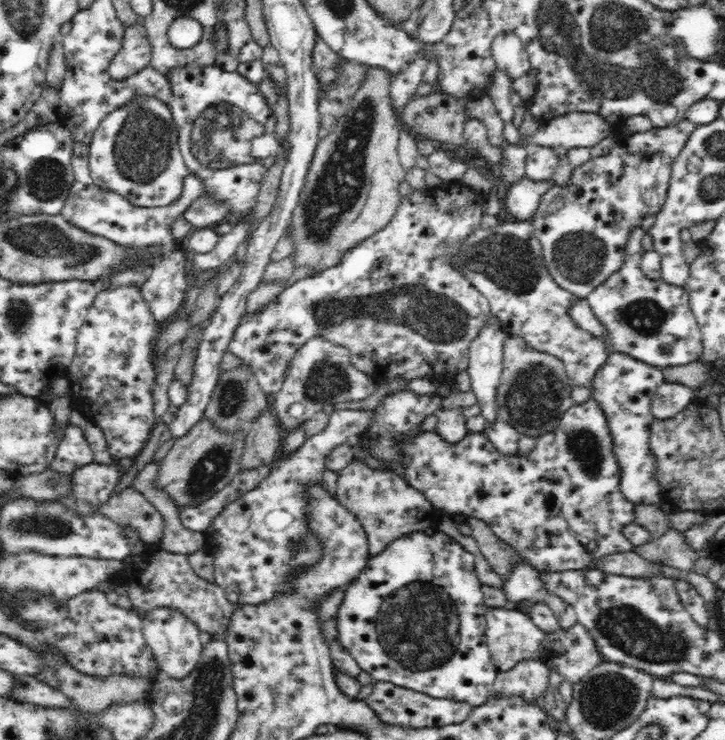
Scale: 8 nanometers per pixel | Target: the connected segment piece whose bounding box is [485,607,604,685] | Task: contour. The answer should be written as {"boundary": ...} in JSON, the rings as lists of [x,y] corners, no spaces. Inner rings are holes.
{"boundary":[[[487,607],[485,612],[486,638],[492,662],[497,671],[506,672],[514,668],[520,661],[536,660],[542,661],[548,670],[553,670],[563,677],[563,680],[573,685],[580,682],[595,666],[604,662],[600,651],[594,645],[590,633],[580,625],[576,624],[572,630],[563,632],[561,629],[552,633],[543,632],[537,628],[531,616],[514,608],[506,610],[504,607]]]}

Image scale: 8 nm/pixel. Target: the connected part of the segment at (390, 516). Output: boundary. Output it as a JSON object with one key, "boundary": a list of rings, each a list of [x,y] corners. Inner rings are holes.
{"boundary":[[[353,460],[339,473],[334,497],[362,523],[371,556],[380,554],[393,540],[409,533],[422,533],[435,526],[437,513],[433,504],[418,490],[411,488],[398,472],[374,470],[366,463]]]}

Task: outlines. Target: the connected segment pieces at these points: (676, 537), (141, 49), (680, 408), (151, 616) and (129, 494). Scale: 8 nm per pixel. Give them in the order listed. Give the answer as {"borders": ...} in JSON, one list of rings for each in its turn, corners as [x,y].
{"borders":[[[[667,529],[660,538],[635,546],[634,551],[646,560],[669,564],[682,573],[692,570],[699,557],[698,551],[684,541],[684,535],[674,529]]],[[[134,18],[134,24],[124,26],[123,47],[111,60],[107,68],[108,74],[115,81],[120,81],[150,64],[151,44],[145,26],[139,19]]],[[[664,382],[656,391],[651,403],[651,414],[655,419],[665,420],[683,412],[697,401],[696,390],[679,383]]],[[[161,606],[146,612],[141,627],[144,628],[144,638],[152,650],[152,655],[159,665],[162,677],[168,679],[182,680],[196,668],[198,659],[203,651],[203,638],[199,629],[195,626],[185,613],[170,606]]],[[[132,486],[112,495],[99,506],[99,513],[120,528],[136,531],[138,539],[148,547],[160,542],[165,531],[165,520],[159,510]]]]}

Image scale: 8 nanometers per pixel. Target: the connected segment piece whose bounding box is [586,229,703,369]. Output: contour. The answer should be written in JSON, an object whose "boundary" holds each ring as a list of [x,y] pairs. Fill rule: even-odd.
{"boundary":[[[633,231],[627,240],[627,254],[623,266],[613,272],[600,286],[597,286],[588,296],[587,301],[598,322],[602,324],[605,338],[609,340],[609,347],[613,351],[632,356],[652,367],[660,369],[668,366],[683,366],[690,362],[699,361],[703,354],[703,336],[700,325],[688,304],[687,287],[683,285],[652,282],[642,272],[641,258],[645,253],[642,249],[642,231]]]}

